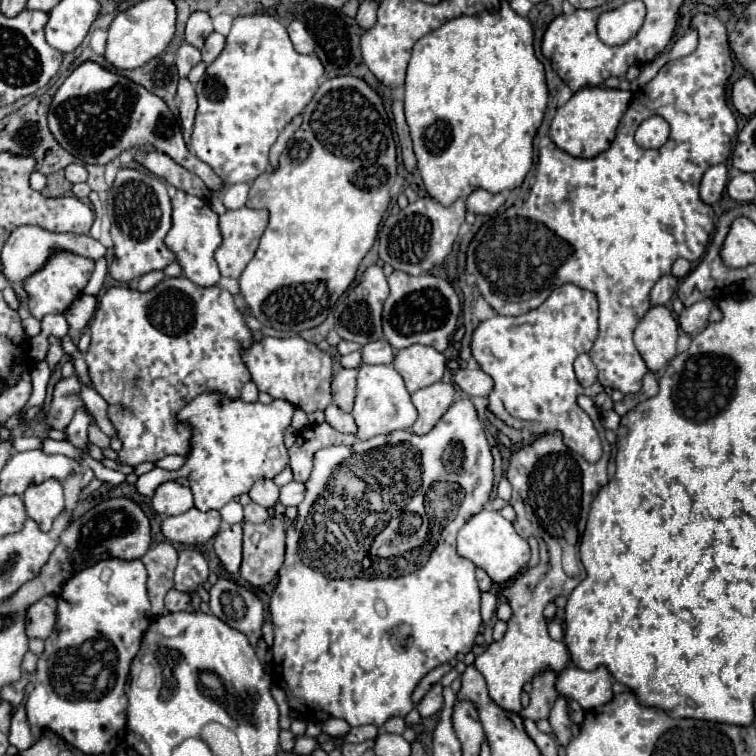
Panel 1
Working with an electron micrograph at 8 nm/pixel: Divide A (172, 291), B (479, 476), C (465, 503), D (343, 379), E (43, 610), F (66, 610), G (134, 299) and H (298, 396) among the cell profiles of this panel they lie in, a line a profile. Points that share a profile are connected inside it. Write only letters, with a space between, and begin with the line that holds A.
A G
B C
D
E
F
H

